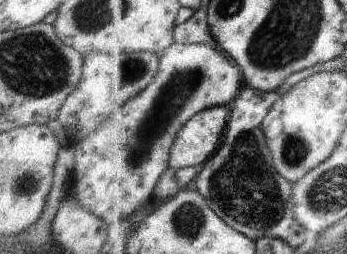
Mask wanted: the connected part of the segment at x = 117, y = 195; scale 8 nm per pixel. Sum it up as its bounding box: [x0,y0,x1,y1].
[72,43,242,225]

